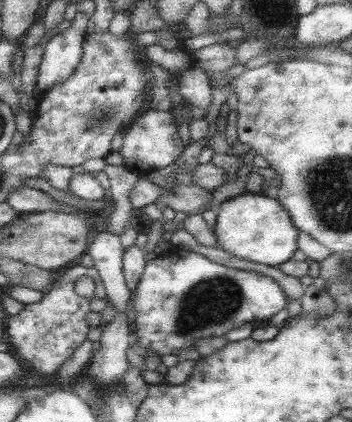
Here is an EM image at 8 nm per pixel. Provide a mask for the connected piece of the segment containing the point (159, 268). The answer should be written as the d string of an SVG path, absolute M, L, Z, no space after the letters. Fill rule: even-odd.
M177 249L177 253L157 257L146 263L137 287L132 292L135 311L136 352L147 359L147 353L156 355L178 355L183 349L193 349L194 341L212 336L225 336L225 333L243 326L244 323L258 321L268 323L268 319L288 305L287 296L281 286L270 277L255 271L234 270L215 263L204 255Z

